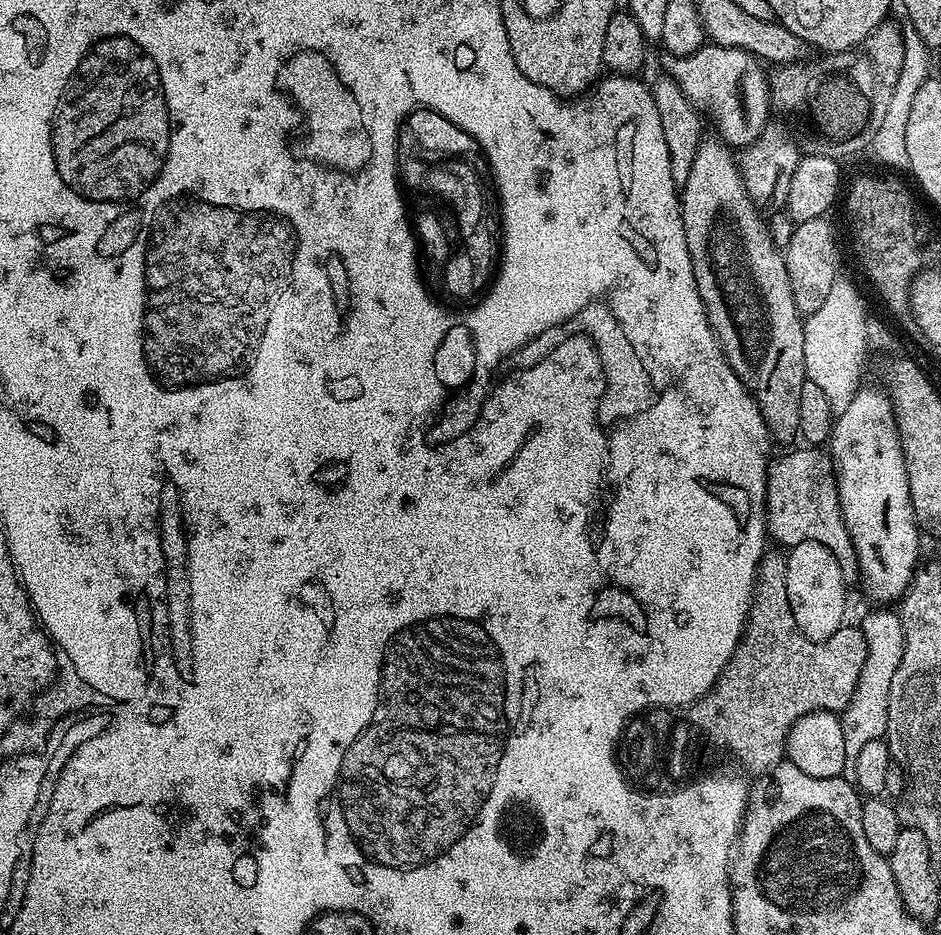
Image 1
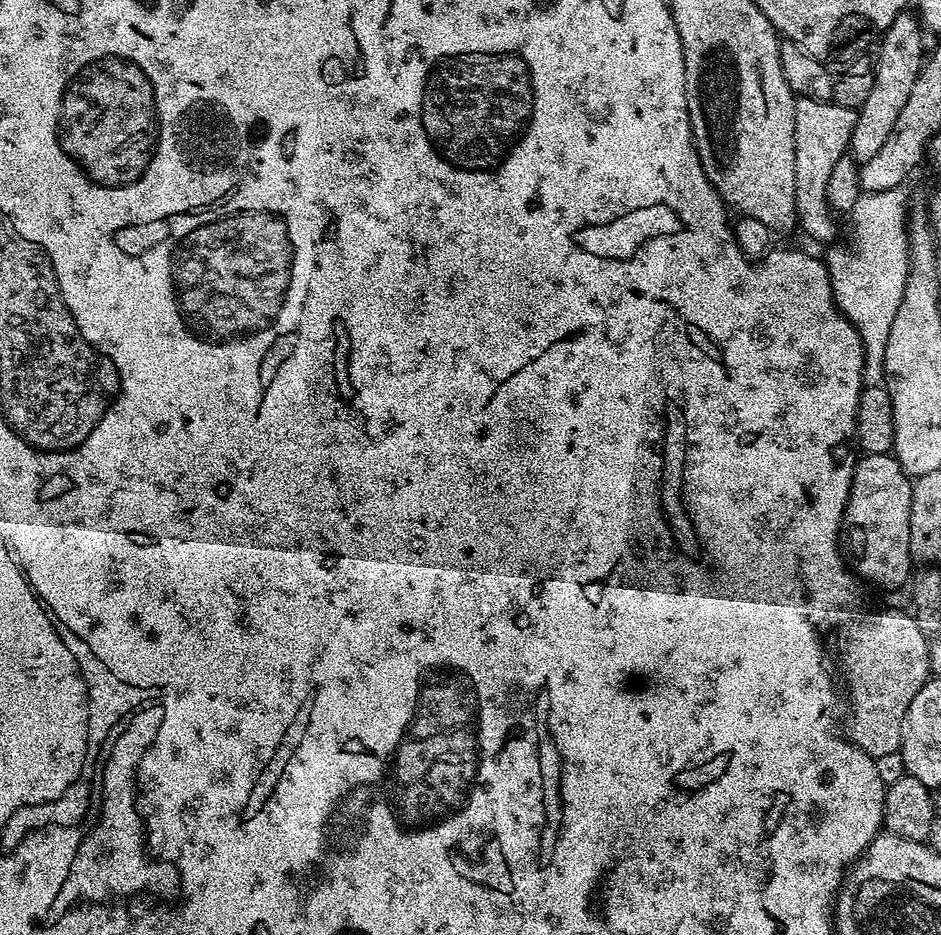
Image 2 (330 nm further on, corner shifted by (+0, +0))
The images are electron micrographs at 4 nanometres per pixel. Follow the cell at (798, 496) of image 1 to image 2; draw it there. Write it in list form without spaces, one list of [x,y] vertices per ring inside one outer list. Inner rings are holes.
[[[883,452],[864,454],[857,459],[844,507],[842,544],[851,571],[861,581],[869,580],[880,588],[900,588],[909,583],[914,572],[910,554],[911,493],[912,480],[902,470],[895,455]]]

